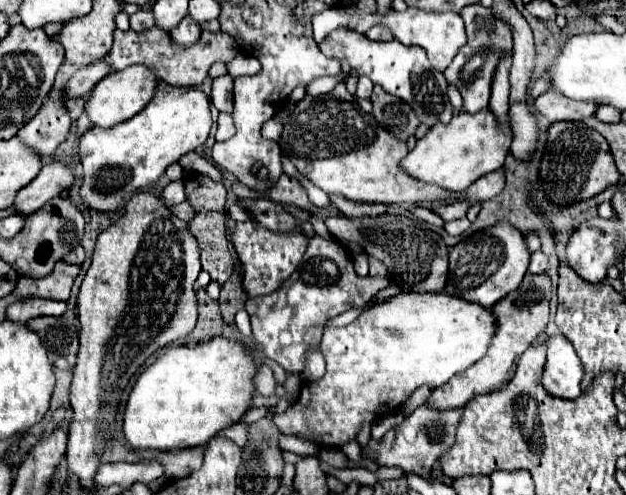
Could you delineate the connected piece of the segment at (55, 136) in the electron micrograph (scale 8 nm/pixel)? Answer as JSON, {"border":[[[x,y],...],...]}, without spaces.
{"border":[[[53,88],[37,116],[25,124],[17,136],[41,156],[49,156],[69,136],[69,130],[71,118],[65,106],[65,90]]]}

